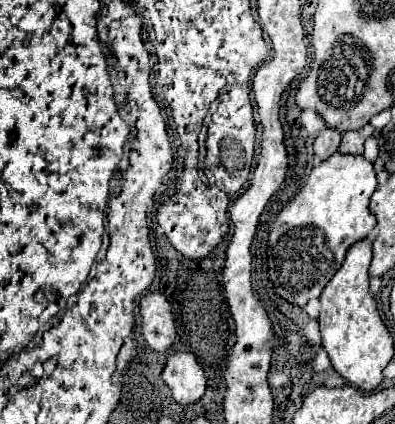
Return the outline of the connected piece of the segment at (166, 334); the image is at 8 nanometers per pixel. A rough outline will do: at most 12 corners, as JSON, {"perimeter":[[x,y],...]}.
{"perimeter":[[163,294],[139,300],[141,334],[165,354],[177,338],[173,306]]}

